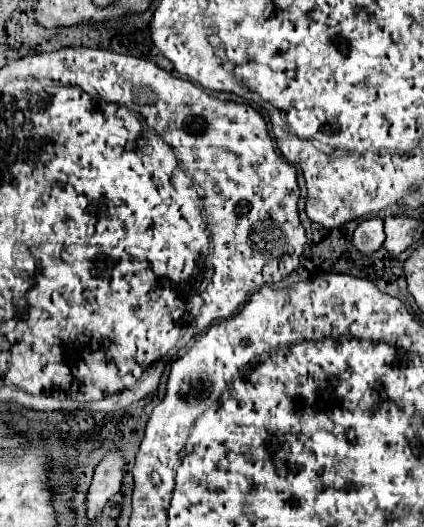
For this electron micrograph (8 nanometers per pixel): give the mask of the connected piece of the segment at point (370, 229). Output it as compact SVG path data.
M370 217L366 221L362 221L356 231L354 231L354 247L364 253L364 255L370 255L374 251L380 249L382 241L384 241L384 227L382 227L382 219L380 217Z

